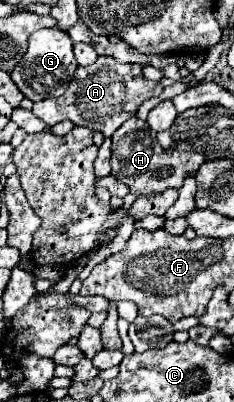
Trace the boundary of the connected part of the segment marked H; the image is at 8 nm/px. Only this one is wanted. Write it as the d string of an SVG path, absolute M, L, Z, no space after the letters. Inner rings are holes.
M131 117L129 121L125 121L125 125L111 139L113 139L113 145L111 145L113 175L119 181L125 181L131 193L137 193L137 195L161 193L165 189L181 189L183 181L189 175L197 173L197 169L205 161L205 155L197 151L177 151L175 147L163 149L155 139L153 129L149 129L147 123L137 117Z

